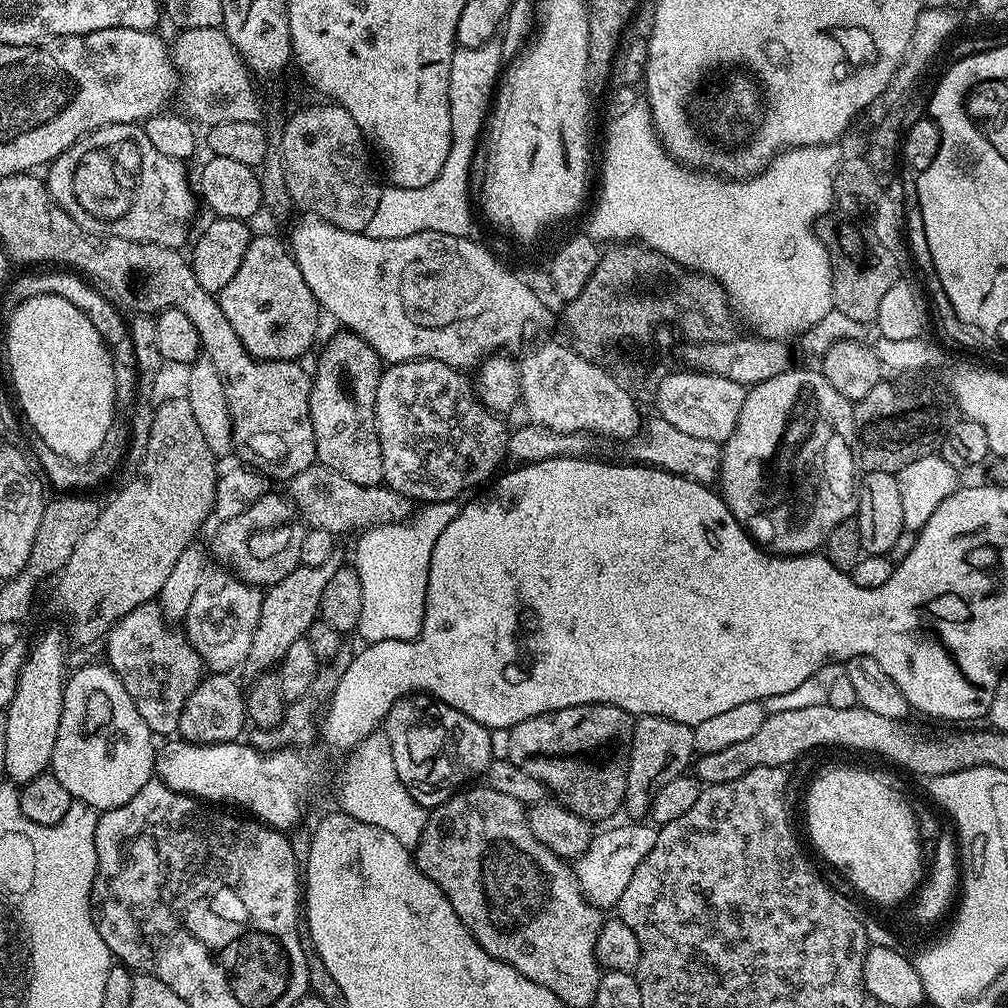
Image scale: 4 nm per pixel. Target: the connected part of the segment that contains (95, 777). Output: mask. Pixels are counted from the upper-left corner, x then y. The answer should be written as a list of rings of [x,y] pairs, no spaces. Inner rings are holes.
[[[103,663],[100,664],[88,664],[85,668],[78,669],[77,672],[75,669],[64,685],[64,709],[62,710],[62,718],[58,726],[58,738],[54,742],[54,754],[52,755],[50,772],[51,775],[58,778],[58,782],[62,782],[62,786],[66,786],[66,790],[72,796],[73,801],[89,804],[97,810],[107,810],[130,802],[130,798],[134,798],[134,794],[138,794],[138,790],[142,790],[142,786],[146,786],[146,782],[153,779],[158,748],[157,745],[152,745],[154,737],[150,726],[146,726],[146,722],[142,722],[142,714],[138,714],[134,702],[130,702],[130,694],[126,694],[126,686],[122,686],[122,682],[114,675],[111,668]]]

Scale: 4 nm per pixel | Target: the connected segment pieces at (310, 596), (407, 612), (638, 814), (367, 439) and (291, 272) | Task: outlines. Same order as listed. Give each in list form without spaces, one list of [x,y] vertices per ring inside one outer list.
[[[324,564],[321,568],[298,567],[282,582],[271,585],[263,593],[262,614],[252,641],[248,644],[246,659],[242,665],[243,671],[253,674],[265,673],[275,669],[286,650],[295,640],[307,637],[308,628],[320,615],[320,599],[322,590],[326,590],[326,582],[332,573],[333,565]]]
[[[412,523],[377,524],[358,536],[354,561],[362,582],[362,618],[358,633],[364,640],[373,640],[376,646],[385,642],[411,642],[424,625],[426,582],[437,529]]]
[[[641,716],[632,725],[632,738],[628,750],[628,781],[626,782],[626,794],[624,795],[625,813],[629,812],[631,819],[636,822],[643,821],[652,811],[652,797],[666,786],[674,778],[685,775],[697,755],[694,746],[693,725],[674,722],[670,718],[661,716]]]
[[[340,330],[337,336],[329,338],[328,345],[321,350],[316,360],[316,372],[312,376],[310,414],[316,439],[316,459],[324,467],[342,474],[342,478],[350,478],[350,482],[367,488],[377,487],[384,480],[382,446],[376,425],[376,391],[381,371],[379,354],[356,333]]]
[[[253,235],[250,246],[242,258],[242,266],[238,274],[226,282],[226,286],[218,294],[222,314],[234,326],[238,338],[242,338],[242,346],[251,356],[258,360],[295,360],[299,361],[312,348],[316,340],[316,331],[320,328],[322,309],[310,286],[306,286],[306,278],[302,278],[302,270],[298,270],[296,260],[289,247],[276,236]]]

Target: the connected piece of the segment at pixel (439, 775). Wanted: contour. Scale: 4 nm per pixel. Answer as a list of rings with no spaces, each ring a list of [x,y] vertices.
[[[427,694],[397,700],[388,712],[386,723],[386,735],[394,754],[398,778],[410,790],[444,788],[447,784],[464,786],[475,781],[472,780],[475,776],[483,777],[492,765],[493,733],[466,718],[466,714],[433,700]]]

